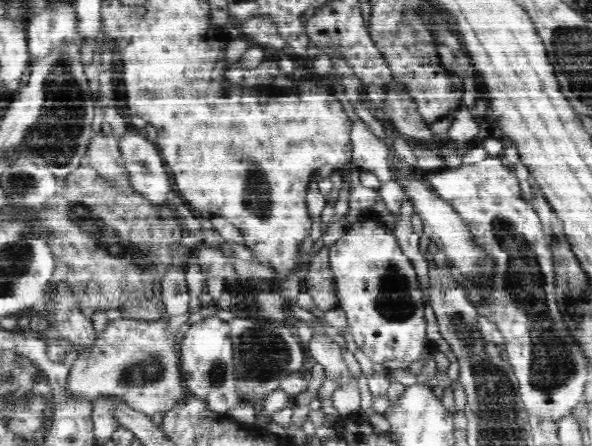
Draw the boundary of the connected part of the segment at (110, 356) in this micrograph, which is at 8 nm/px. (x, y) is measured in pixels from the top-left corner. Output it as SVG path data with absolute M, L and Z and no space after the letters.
M166 318L156 322L115 319L109 321L105 331L97 334L94 350L80 350L80 355L70 372L73 392L96 400L98 396L119 396L127 406L154 414L170 411L180 404L186 390L179 372L179 350L174 334L166 332Z

